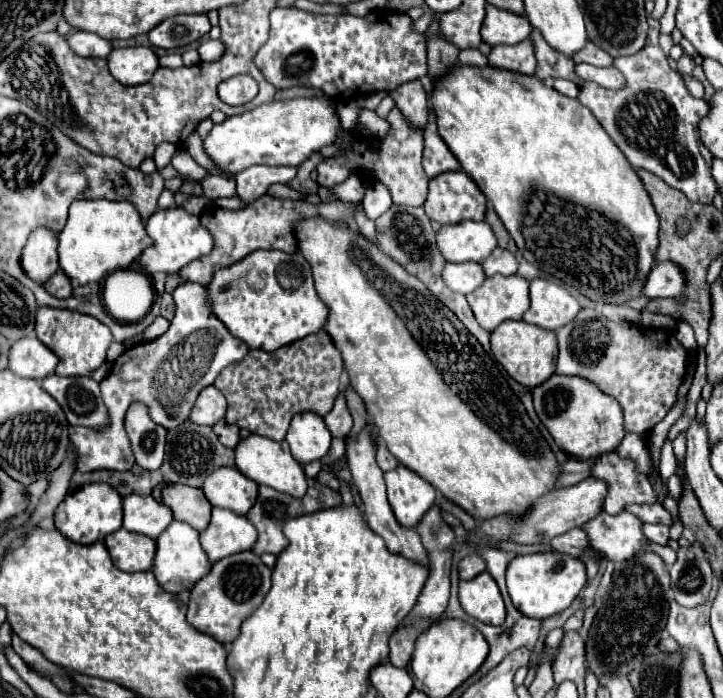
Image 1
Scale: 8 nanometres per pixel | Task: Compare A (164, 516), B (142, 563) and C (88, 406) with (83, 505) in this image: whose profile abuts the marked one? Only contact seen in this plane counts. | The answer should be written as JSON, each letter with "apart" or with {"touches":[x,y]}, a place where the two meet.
{"A":{"touches":[122,512]},"B":{"touches":[112,532]},"C":"apart"}

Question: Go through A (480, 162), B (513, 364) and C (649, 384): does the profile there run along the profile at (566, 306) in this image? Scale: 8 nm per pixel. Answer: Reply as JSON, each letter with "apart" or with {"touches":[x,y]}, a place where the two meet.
{"A":{"touches":[563,282]},"B":{"touches":[537,325]},"C":{"touches":[568,322]}}

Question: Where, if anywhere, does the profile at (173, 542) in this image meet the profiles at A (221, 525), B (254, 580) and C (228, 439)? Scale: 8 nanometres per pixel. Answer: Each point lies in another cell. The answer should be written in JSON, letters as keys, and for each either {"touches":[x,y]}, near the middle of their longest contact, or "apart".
{"A":{"touches":[203,548]},"B":{"touches":[203,577]},"C":"apart"}

